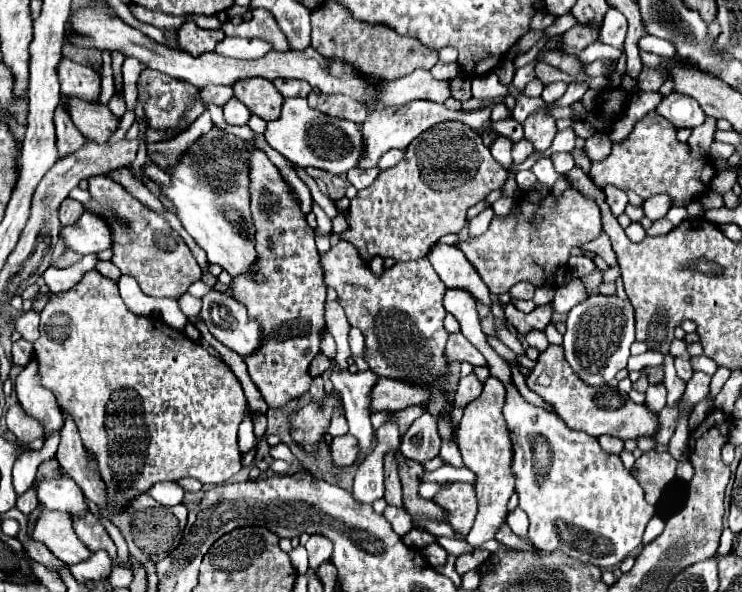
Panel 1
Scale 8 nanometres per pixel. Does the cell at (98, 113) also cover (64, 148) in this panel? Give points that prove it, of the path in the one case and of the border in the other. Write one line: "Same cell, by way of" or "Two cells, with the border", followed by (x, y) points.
Two cells, with the border (61, 102), (66, 104), (73, 124), (75, 124), (77, 130), (86, 139)

